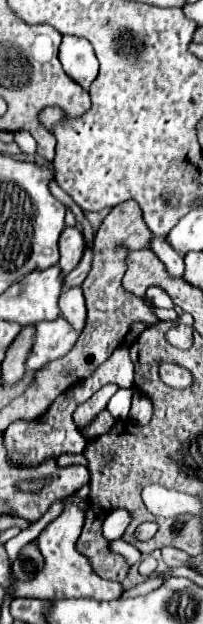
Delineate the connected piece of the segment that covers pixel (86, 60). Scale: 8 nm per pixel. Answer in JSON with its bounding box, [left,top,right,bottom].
[60,37,98,91]

